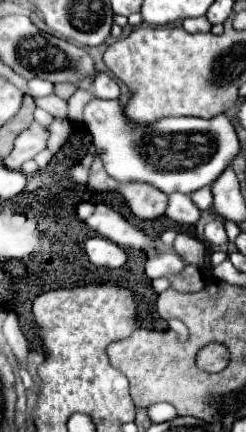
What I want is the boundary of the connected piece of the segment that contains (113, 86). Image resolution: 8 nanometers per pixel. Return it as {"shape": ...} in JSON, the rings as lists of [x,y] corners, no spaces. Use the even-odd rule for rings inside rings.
{"shape":[[[98,73],[96,81],[94,81],[94,97],[98,97],[98,99],[118,99],[120,87],[110,75]]]}

